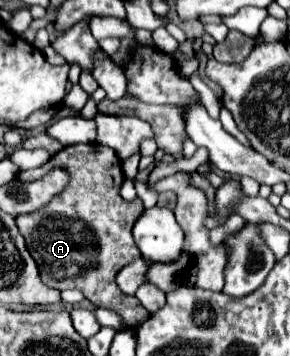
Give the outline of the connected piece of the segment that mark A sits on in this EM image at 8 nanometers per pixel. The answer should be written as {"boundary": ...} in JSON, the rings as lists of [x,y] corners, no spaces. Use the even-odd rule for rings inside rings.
{"boundary":[[[80,143],[64,147],[38,169],[20,171],[18,179],[40,179],[56,165],[62,165],[70,171],[70,185],[56,195],[48,207],[36,211],[34,215],[30,213],[16,217],[16,225],[26,239],[28,251],[38,263],[40,279],[44,285],[58,291],[82,291],[86,301],[92,305],[122,315],[122,321],[128,327],[142,325],[150,313],[136,297],[124,295],[114,283],[118,269],[140,257],[140,251],[132,241],[132,225],[144,211],[142,203],[128,203],[120,197],[120,185],[124,181],[120,159],[104,145]]]}

